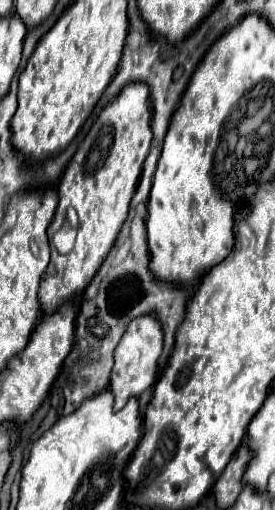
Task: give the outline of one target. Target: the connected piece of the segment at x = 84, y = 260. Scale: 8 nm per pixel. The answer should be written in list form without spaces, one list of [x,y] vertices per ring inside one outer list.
[[[128,83],[96,117],[96,121],[92,123],[90,131],[86,133],[84,141],[78,145],[78,151],[74,153],[74,157],[70,159],[64,175],[58,184],[58,211],[66,211],[69,207],[74,207],[76,215],[78,215],[78,235],[76,235],[76,243],[72,247],[70,253],[60,255],[52,249],[52,259],[50,265],[40,281],[40,303],[42,309],[46,313],[52,313],[54,309],[58,309],[62,303],[66,303],[68,299],[74,299],[78,295],[84,293],[84,287],[88,287],[88,283],[92,281],[94,273],[98,271],[98,267],[102,265],[104,257],[108,255],[108,251],[112,249],[118,231],[122,227],[122,223],[126,221],[128,215],[128,205],[134,197],[134,189],[138,185],[138,177],[142,173],[142,165],[146,159],[146,153],[150,149],[150,141],[152,141],[152,129],[150,129],[150,89],[146,83]]]

